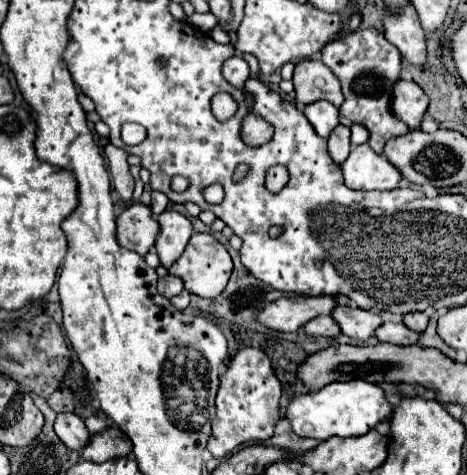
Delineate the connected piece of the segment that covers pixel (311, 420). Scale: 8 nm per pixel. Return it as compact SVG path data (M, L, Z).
M353 379L353 381L345 381L345 383L341 383L341 381L329 383L315 393L295 395L287 405L285 419L291 423L291 429L299 437L311 437L317 441L325 441L333 435L339 435L339 437L365 435L379 421L387 419L391 415L391 411L393 411L393 407L387 403L385 393L379 385Z

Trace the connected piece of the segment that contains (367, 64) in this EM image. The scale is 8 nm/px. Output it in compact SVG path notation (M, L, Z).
M357 29L341 39L331 41L321 51L321 61L337 75L343 89L343 105L339 107L341 115L353 123L361 123L369 131L369 147L375 153L383 153L385 143L391 137L405 135L409 127L399 121L391 111L393 85L399 81L401 73L401 55L377 29Z

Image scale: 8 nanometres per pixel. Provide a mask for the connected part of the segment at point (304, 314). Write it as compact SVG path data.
M327 295L319 297L281 297L273 303L267 303L263 311L257 313L257 321L265 325L267 329L283 331L283 333L295 333L299 327L303 327L307 321L317 317L315 313L329 315L335 307L335 299Z

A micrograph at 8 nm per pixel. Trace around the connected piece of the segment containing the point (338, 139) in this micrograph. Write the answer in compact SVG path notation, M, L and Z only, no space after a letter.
M337 125L329 135L329 153L335 159L335 163L343 163L349 153L349 127Z

